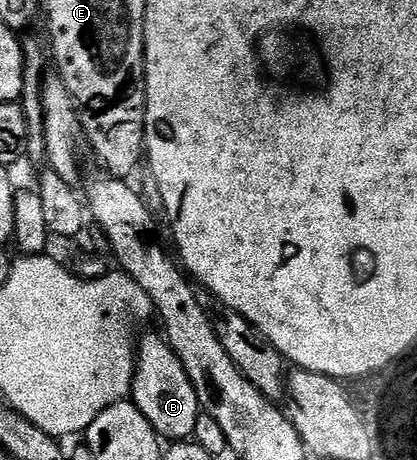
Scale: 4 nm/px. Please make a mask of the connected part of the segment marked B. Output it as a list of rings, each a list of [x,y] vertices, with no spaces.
[[[148,334],[138,342],[136,369],[133,372],[130,398],[147,421],[154,426],[157,435],[172,442],[189,439],[195,430],[202,409],[197,392],[189,380],[184,367],[167,341],[158,334]]]

